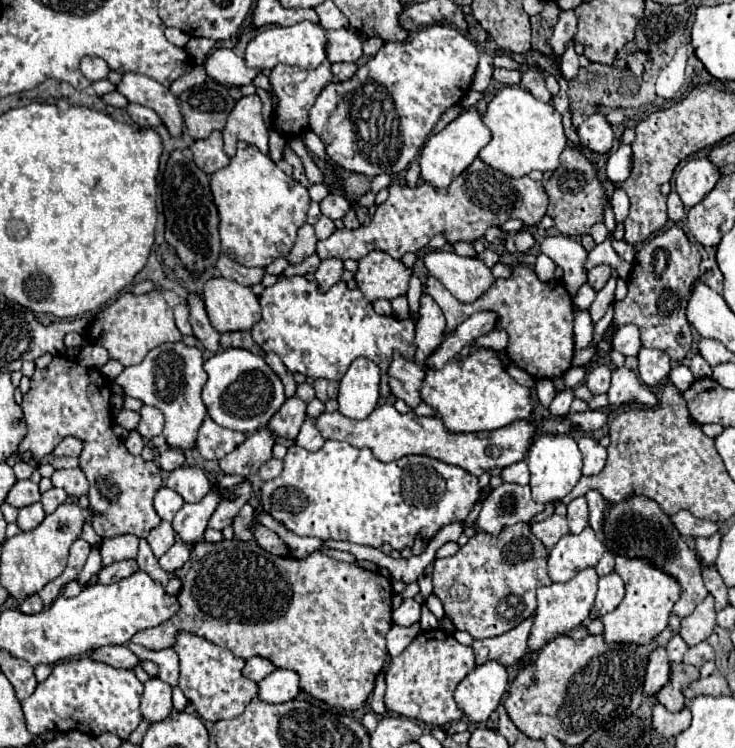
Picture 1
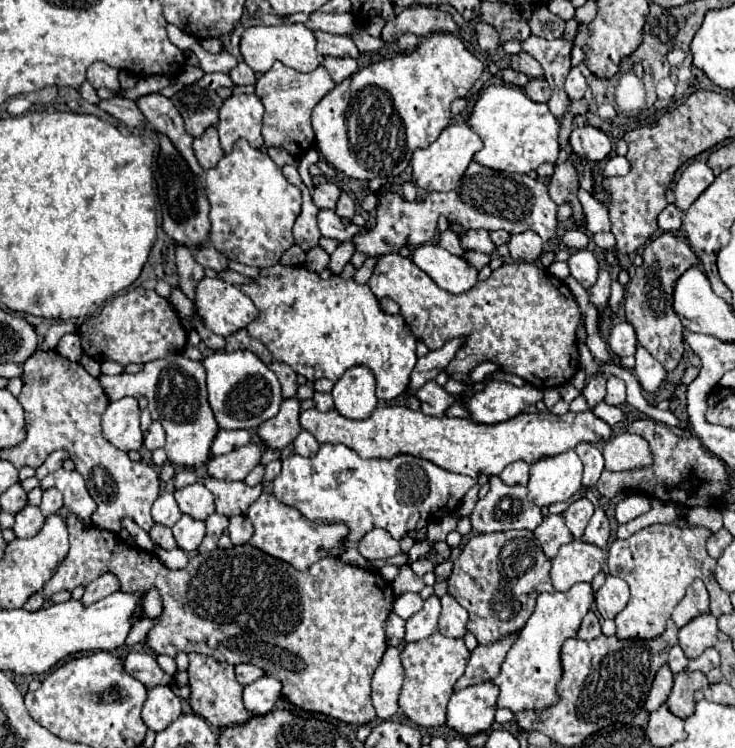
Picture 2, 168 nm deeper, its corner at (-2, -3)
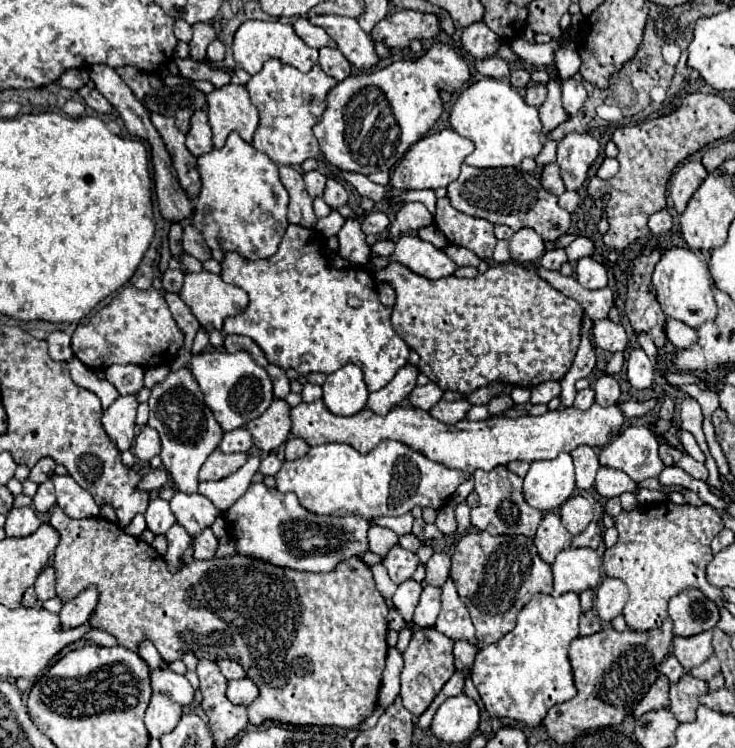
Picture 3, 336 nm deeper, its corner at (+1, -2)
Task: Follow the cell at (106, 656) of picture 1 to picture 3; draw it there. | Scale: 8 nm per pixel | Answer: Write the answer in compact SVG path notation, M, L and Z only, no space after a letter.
M166 668L166 670L150 672L150 680L152 680L152 690L154 692L166 694L168 698L172 698L180 706L192 706L192 702L194 702L194 688L186 680L186 676L174 674L172 670Z

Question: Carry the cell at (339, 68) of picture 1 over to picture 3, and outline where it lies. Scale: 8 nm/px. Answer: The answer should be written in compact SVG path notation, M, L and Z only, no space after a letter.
M324 46L324 48L320 50L318 64L322 66L322 70L324 70L328 76L336 78L338 82L342 82L344 78L348 78L348 76L350 76L350 70L352 70L350 62L342 56L342 52L340 52L338 48L328 48L328 46Z

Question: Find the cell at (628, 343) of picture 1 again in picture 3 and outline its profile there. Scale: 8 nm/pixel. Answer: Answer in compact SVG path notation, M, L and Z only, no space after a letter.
M610 320L594 322L592 334L594 334L594 344L602 350L608 350L608 352L622 352L628 342L624 328L620 324L610 322Z

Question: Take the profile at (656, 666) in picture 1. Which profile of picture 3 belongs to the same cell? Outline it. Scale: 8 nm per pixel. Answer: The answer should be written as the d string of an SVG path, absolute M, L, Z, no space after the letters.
M658 676L658 680L652 684L652 688L648 690L648 694L640 700L640 704L632 710L632 716L634 718L640 718L642 714L650 712L650 710L658 710L658 708L668 708L668 690L670 690L670 684L666 680L666 676Z

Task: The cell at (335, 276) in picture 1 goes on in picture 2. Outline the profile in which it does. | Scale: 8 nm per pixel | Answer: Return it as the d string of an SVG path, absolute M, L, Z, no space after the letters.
M343 241L343 243L335 249L335 253L331 255L329 271L331 271L333 275L339 275L339 273L341 273L341 269L349 263L349 259L351 259L351 255L353 255L353 253L355 253L353 243L351 243L351 241Z

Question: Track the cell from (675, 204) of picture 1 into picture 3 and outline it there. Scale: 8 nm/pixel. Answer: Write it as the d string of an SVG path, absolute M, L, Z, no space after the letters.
M660 210L652 214L648 220L648 228L652 234L666 234L672 228L672 216L668 214L668 210Z

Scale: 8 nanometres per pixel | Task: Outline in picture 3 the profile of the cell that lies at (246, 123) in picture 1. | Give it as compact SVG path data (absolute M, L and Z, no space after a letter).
M230 82L222 88L214 88L206 96L206 102L214 148L222 148L226 136L234 130L242 140L252 142L252 134L258 126L258 110L252 106L244 86Z

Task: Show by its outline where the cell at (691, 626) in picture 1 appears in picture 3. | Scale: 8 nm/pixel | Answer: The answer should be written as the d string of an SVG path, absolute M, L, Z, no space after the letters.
M702 632L690 638L674 636L674 656L682 664L684 672L690 672L698 664L706 662L712 656L712 632Z

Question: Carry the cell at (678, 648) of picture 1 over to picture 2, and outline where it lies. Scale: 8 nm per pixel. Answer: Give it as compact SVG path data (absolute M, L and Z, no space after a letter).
M673 645L673 647L669 649L669 659L667 659L667 663L669 663L669 667L671 667L673 673L685 671L687 661L689 661L689 659L685 657L685 653L683 653L683 649L681 649L679 645Z

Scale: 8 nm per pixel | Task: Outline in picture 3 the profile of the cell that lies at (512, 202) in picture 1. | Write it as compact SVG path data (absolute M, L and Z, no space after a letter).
M468 164L462 166L458 180L448 186L450 202L456 210L466 212L470 216L486 218L492 224L506 224L512 230L520 230L524 226L534 228L544 242L554 242L564 236L570 228L570 212L558 206L556 196L546 192L534 174L524 172L520 168L472 168Z

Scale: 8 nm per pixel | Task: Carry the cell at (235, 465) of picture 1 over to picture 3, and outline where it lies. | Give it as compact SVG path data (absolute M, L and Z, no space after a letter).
M214 450L206 462L200 468L200 480L220 480L226 478L230 474L234 474L244 462L246 462L248 454L224 454L220 450Z

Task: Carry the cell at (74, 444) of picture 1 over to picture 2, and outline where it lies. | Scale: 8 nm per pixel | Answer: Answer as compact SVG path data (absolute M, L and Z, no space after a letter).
M55 451L55 453L51 453L51 455L45 459L45 463L37 469L37 479L43 479L45 475L61 469L65 459L69 459L69 451Z

